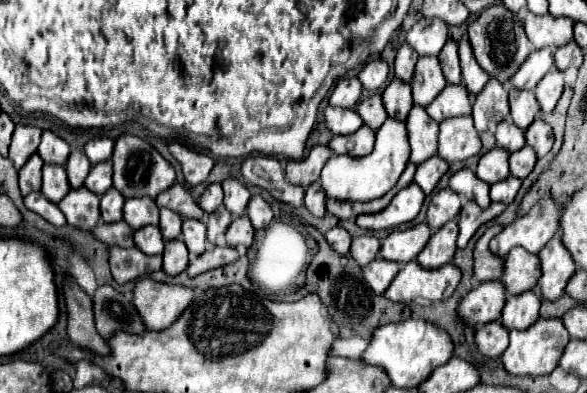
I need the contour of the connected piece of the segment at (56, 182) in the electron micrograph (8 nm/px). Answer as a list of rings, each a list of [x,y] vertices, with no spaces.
[[[43,164],[43,186],[41,192],[45,198],[59,202],[67,192],[71,190],[69,180],[67,180],[67,172],[63,166],[59,164]]]

